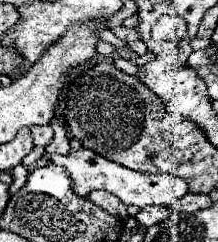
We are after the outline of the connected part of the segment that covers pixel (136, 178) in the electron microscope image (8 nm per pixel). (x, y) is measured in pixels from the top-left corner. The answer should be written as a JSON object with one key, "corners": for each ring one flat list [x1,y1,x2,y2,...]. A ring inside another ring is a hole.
{"corners":[[87,148,71,150,67,156,61,156,61,154,47,156,45,154,41,160,35,162,35,166,49,166,51,162,67,168,67,172,71,174,71,180,73,180,73,190,77,196,83,196,89,190,107,190,107,192,115,194,123,204,133,204,133,206,145,208,145,206,153,206,153,204,167,204,167,200,175,202,189,191,188,184,183,178,173,174,141,174,141,172,129,170,121,164,109,162,107,158,95,154]]}

